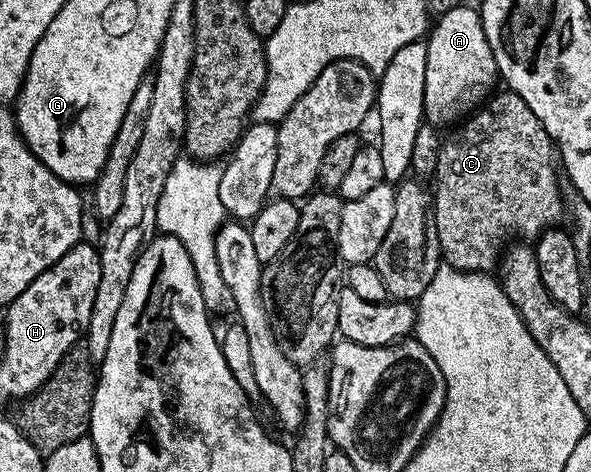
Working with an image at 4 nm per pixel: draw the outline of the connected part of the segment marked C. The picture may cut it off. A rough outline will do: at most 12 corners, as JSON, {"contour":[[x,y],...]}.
{"contour":[[491,95],[441,141],[440,256],[493,273],[564,216],[556,148]]}

